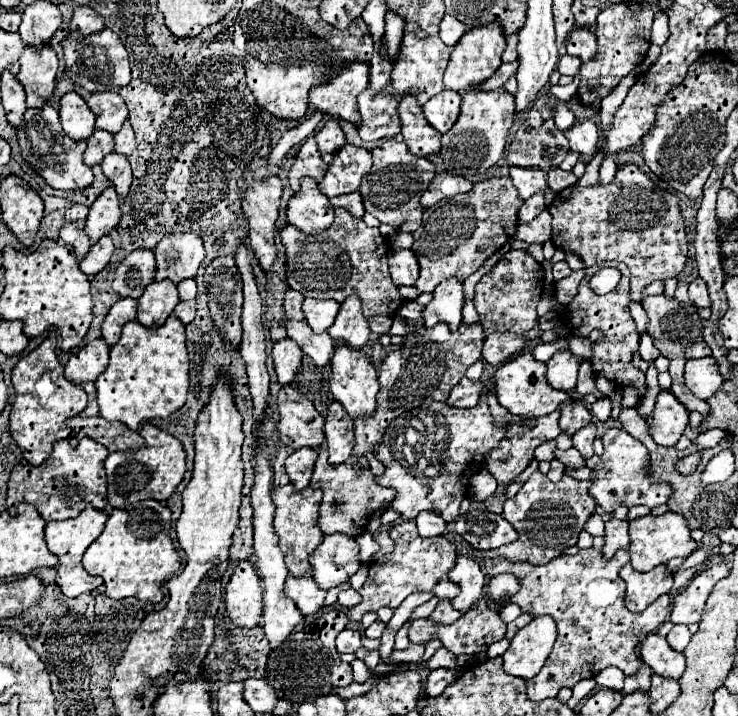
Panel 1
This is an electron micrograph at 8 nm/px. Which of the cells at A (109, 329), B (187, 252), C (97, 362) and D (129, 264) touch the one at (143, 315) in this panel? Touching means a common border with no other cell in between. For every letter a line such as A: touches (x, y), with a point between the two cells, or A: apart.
A: touches (136, 308)
B: touches (165, 279)
C: apart
D: touches (144, 288)

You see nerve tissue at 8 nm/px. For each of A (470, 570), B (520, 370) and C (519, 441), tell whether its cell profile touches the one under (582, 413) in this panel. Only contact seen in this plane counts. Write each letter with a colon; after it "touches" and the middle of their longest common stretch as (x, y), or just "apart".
A: apart
B: touches (565, 403)
C: touches (558, 422)

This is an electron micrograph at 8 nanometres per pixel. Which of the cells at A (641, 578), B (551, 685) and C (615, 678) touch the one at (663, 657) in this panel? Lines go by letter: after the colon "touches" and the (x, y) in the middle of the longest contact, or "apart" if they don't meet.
A: apart
B: touches (647, 635)
C: apart

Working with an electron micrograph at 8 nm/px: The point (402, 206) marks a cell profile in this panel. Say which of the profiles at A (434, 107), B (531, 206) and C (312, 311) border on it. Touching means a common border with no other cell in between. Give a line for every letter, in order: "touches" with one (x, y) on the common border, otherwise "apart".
A: apart
B: apart
C: apart

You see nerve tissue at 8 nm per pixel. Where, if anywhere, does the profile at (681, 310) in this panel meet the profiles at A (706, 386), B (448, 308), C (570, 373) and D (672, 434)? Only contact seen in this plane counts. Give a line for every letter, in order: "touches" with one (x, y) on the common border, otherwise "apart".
A: touches (688, 387)
B: apart
C: apart
D: touches (678, 400)

